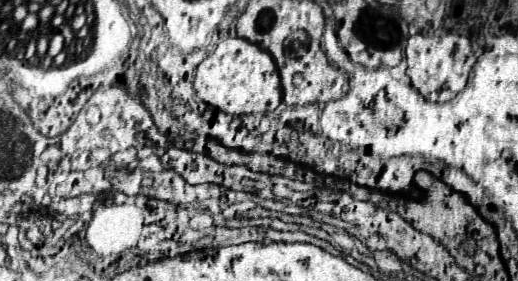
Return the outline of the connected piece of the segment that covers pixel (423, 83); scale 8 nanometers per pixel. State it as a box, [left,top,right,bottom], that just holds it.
[406,35,478,103]

